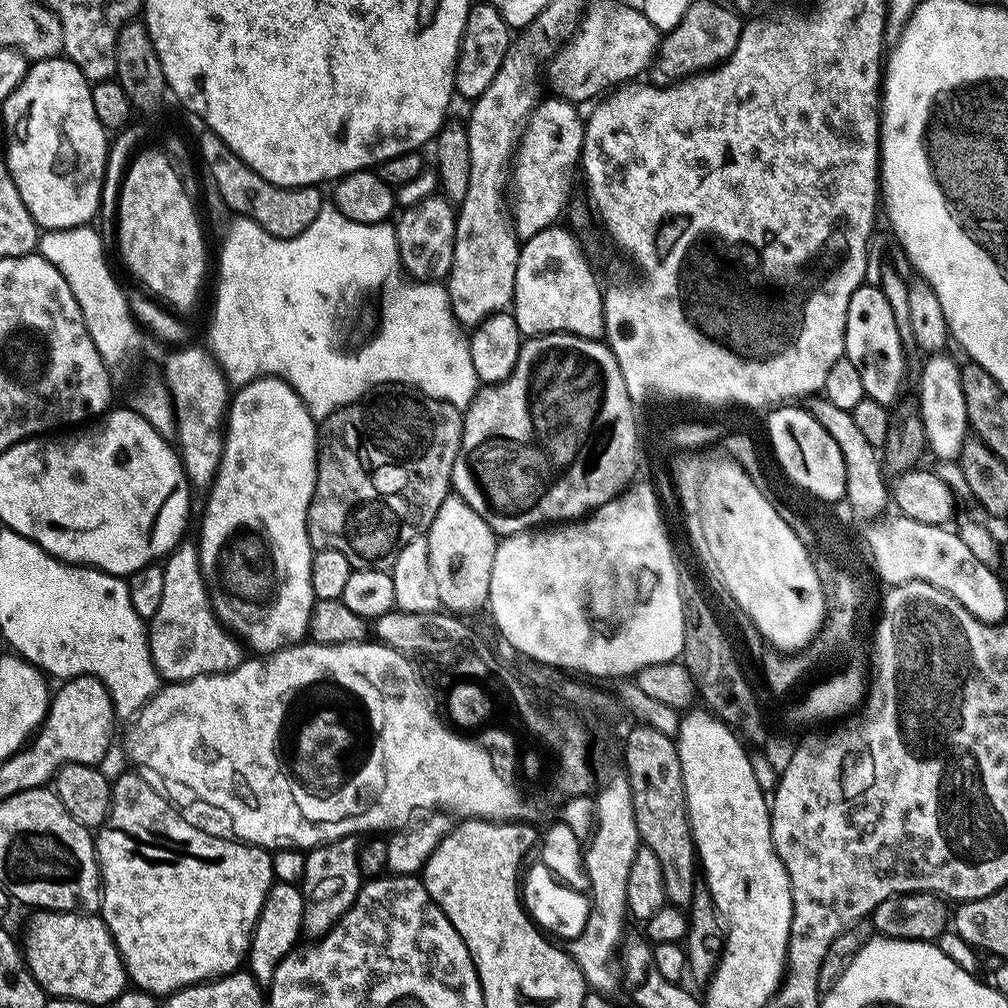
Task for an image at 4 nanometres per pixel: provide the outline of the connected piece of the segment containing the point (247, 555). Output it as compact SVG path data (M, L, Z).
M261 376L243 385L240 392L231 397L230 407L226 412L226 431L224 432L224 452L220 455L220 468L207 489L208 505L204 508L204 521L200 524L200 540L198 539L198 555L200 573L204 575L204 584L208 587L208 596L212 600L212 611L216 619L231 630L245 645L253 648L256 654L271 654L282 648L290 648L301 643L309 635L314 597L310 586L310 566L314 551L308 537L308 507L316 489L316 438L317 421L313 420L302 398L285 380L277 376Z

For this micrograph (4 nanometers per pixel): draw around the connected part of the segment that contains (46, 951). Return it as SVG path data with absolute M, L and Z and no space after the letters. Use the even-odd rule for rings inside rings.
M36 910L28 920L22 940L22 955L28 973L52 998L81 1000L90 1006L111 1005L126 991L129 983L124 971L124 959L108 933L103 919L96 914L81 914L72 910Z

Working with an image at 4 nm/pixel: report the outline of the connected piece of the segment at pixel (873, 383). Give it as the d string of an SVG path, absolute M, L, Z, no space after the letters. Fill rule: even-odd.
M861 284L850 298L844 327L844 356L857 367L865 397L892 406L897 403L896 395L899 394L900 383L904 380L906 353L902 350L896 319L890 311L890 302L886 302L883 288L871 288L870 284Z

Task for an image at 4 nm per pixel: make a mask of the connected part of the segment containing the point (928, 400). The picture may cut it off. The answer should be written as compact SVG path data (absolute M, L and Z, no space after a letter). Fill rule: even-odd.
M932 354L927 357L924 369L920 372L920 404L918 411L924 427L924 439L929 453L936 455L937 461L960 459L965 440L969 439L970 429L966 414L966 398L962 394L960 381L961 365L955 364L948 354Z

